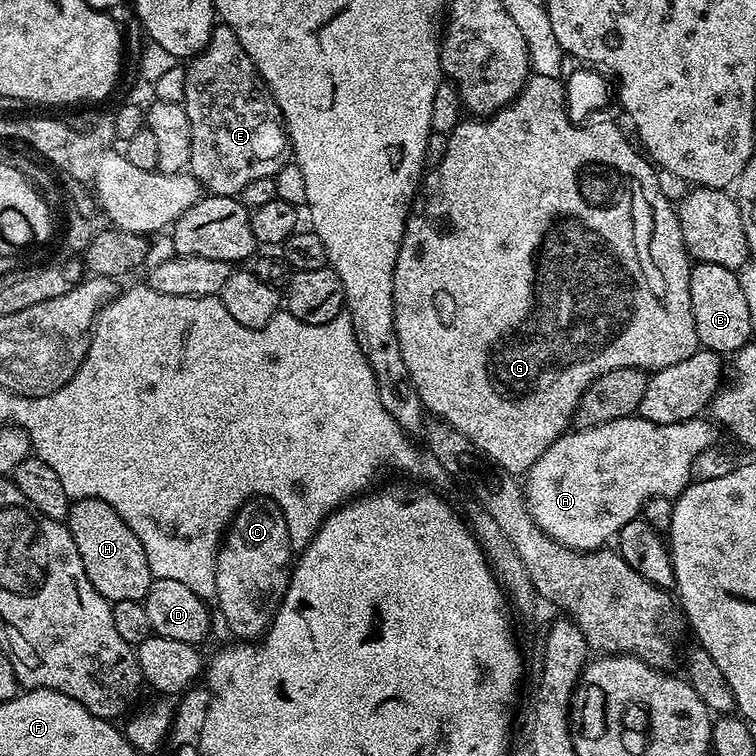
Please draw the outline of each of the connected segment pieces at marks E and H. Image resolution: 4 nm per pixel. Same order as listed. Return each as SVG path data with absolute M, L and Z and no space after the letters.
M222 22L217 23L206 46L187 61L184 74L185 94L182 103L190 122L190 158L187 171L200 183L201 189L213 196L239 197L242 186L254 182L254 178L275 176L276 171L290 156L288 133L284 130L280 111L276 109L276 101L258 83L256 67L246 50L240 48L234 30L230 30L230 26Z
M94 498L73 500L68 505L66 523L74 538L74 546L78 546L78 558L82 558L90 586L94 586L94 590L112 604L143 601L154 579L150 562L146 558L146 550L142 550L142 542L138 542L138 534L126 526L118 510Z

